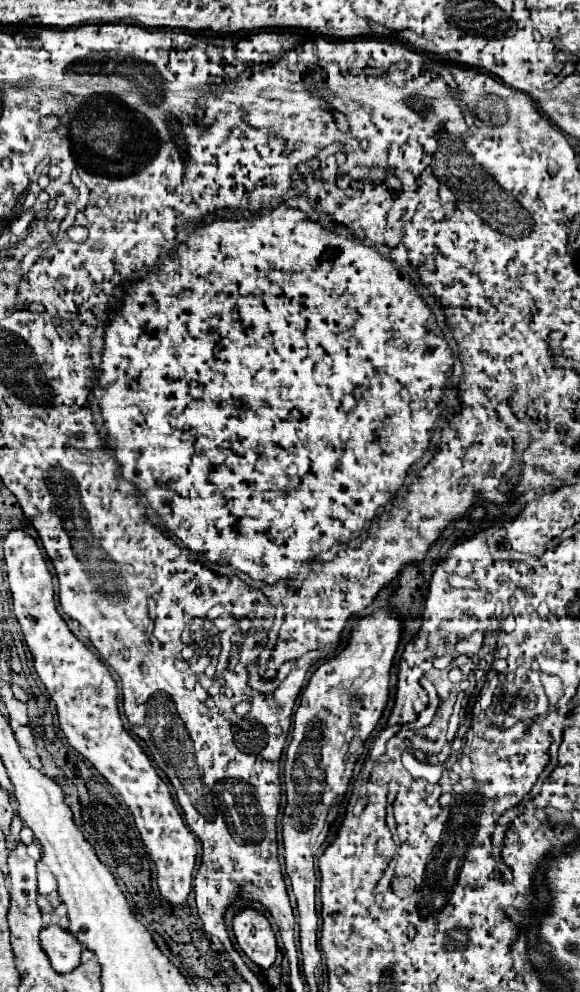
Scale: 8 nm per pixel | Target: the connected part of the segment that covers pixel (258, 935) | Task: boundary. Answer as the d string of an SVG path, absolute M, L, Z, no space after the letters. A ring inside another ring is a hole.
M245 907L233 917L233 933L241 951L261 969L269 969L277 957L275 933L267 917L253 909Z

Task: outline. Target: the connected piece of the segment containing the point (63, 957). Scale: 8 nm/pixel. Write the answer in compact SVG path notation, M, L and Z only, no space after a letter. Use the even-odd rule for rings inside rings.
M49 925L41 929L41 947L47 953L53 969L59 973L73 971L81 963L79 941L59 925Z

